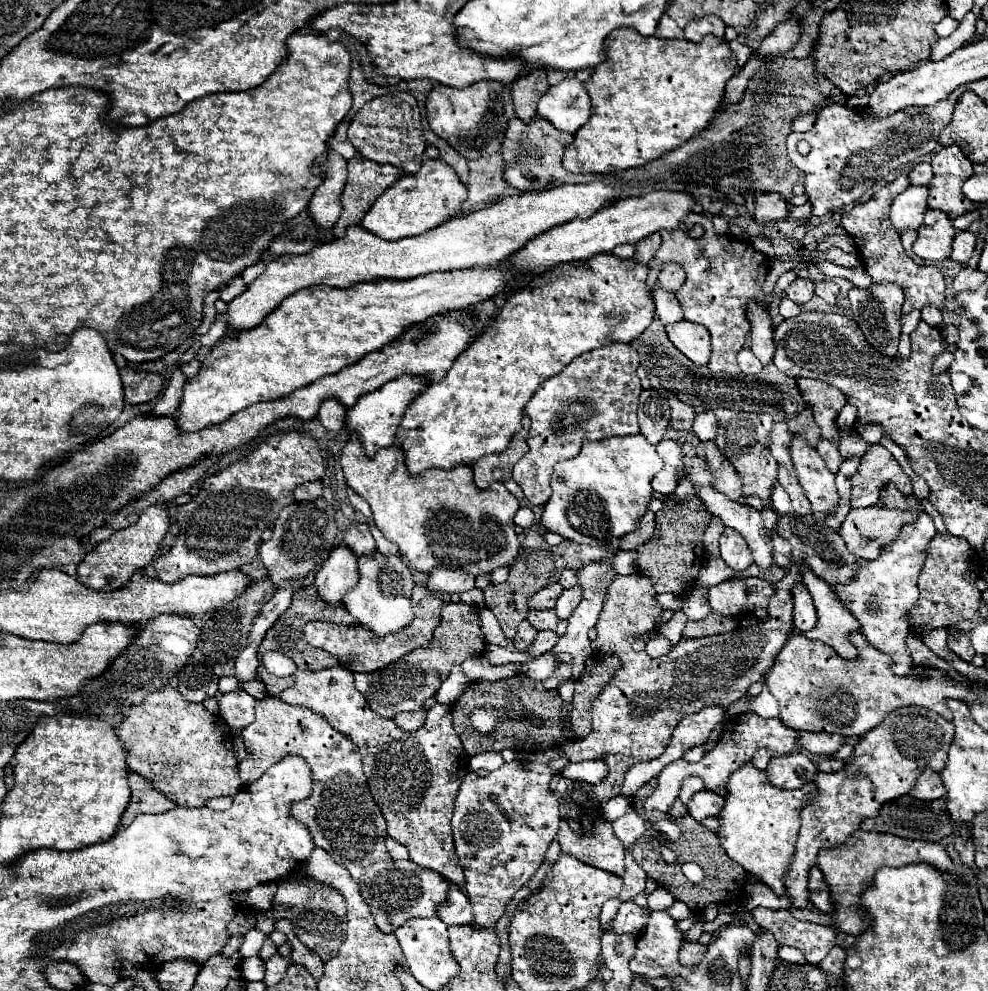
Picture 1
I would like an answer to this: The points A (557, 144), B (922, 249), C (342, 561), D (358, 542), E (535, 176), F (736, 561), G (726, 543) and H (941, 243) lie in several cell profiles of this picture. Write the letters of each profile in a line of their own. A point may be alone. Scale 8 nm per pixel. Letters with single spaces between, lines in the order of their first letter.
A E
B H
C
D
F G

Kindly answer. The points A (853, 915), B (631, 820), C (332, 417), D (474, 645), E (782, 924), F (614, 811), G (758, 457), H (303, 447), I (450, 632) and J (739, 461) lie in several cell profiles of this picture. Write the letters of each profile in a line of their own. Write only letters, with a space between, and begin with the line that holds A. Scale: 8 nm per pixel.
A
B
C
D I
E
F
G J
H

